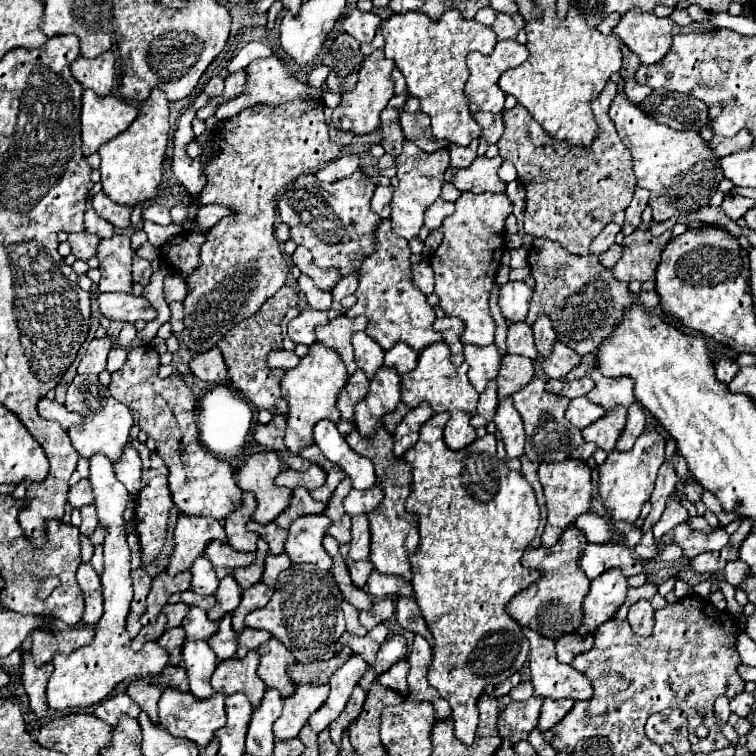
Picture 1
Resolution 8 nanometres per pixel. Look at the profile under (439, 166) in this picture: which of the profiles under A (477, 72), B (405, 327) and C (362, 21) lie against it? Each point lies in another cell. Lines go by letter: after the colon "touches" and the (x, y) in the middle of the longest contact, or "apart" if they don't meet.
A: apart
B: touches (396, 233)
C: apart

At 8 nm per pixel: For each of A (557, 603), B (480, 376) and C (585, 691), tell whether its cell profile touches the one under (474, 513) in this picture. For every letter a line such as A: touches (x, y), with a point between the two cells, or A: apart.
A: touches (522, 589)
B: apart
C: touches (527, 641)

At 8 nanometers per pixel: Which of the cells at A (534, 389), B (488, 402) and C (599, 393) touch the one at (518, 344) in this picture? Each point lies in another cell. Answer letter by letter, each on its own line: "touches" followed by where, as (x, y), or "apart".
A: apart
B: apart
C: apart

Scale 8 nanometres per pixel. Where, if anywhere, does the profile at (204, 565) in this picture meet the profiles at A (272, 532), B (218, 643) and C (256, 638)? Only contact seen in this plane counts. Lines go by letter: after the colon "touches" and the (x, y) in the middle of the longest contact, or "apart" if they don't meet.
A: apart
B: apart
C: apart

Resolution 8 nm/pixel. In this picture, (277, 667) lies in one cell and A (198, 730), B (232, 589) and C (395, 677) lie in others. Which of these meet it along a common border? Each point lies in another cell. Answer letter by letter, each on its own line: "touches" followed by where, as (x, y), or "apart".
A: apart
B: apart
C: apart

